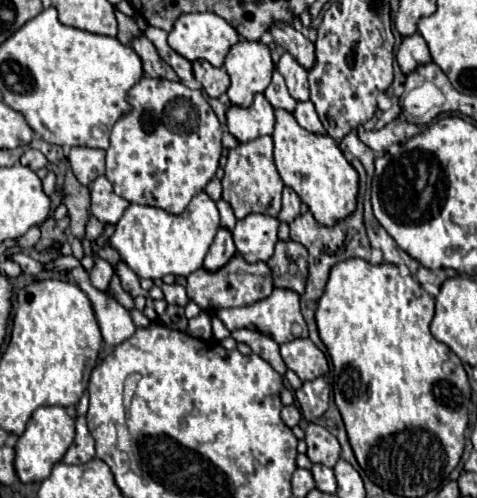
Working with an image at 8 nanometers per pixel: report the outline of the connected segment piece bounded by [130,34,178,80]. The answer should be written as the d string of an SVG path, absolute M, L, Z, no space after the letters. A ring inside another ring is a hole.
M144 34L132 38L132 44L130 44L130 46L132 46L132 48L136 50L136 54L140 56L140 60L142 60L142 64L144 64L144 74L148 74L150 78L178 80L178 76L172 72L172 68L170 68L164 60L160 60L154 44L152 44Z

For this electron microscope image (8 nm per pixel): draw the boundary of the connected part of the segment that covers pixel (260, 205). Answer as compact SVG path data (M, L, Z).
M260 136L256 140L238 144L238 148L228 152L228 162L224 166L222 178L222 198L232 206L236 218L244 218L248 214L266 214L278 216L280 214L280 196L284 182L278 176L278 170L272 160L272 138Z

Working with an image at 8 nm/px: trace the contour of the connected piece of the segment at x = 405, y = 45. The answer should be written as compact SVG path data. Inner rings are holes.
M418 32L402 40L400 50L396 54L396 60L398 60L398 66L404 74L414 72L420 64L430 64L432 62L426 40Z

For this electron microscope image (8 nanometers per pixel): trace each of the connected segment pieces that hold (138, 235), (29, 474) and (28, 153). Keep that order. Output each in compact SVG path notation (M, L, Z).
M206 192L196 194L180 216L172 216L154 206L130 204L124 216L116 224L116 232L110 238L110 246L116 248L128 268L134 270L138 278L158 280L168 274L188 276L202 268L202 260L220 230L220 216L216 204Z
M42 406L38 408L32 418L28 420L28 426L22 436L18 436L16 442L16 474L22 482L42 482L50 476L50 470L56 462L64 458L64 452L72 446L76 434L74 418L68 414L62 406Z
M24 148L24 156L20 156L20 164L28 166L32 170L38 170L38 168L44 168L48 164L48 160L46 160L46 156L40 150Z

